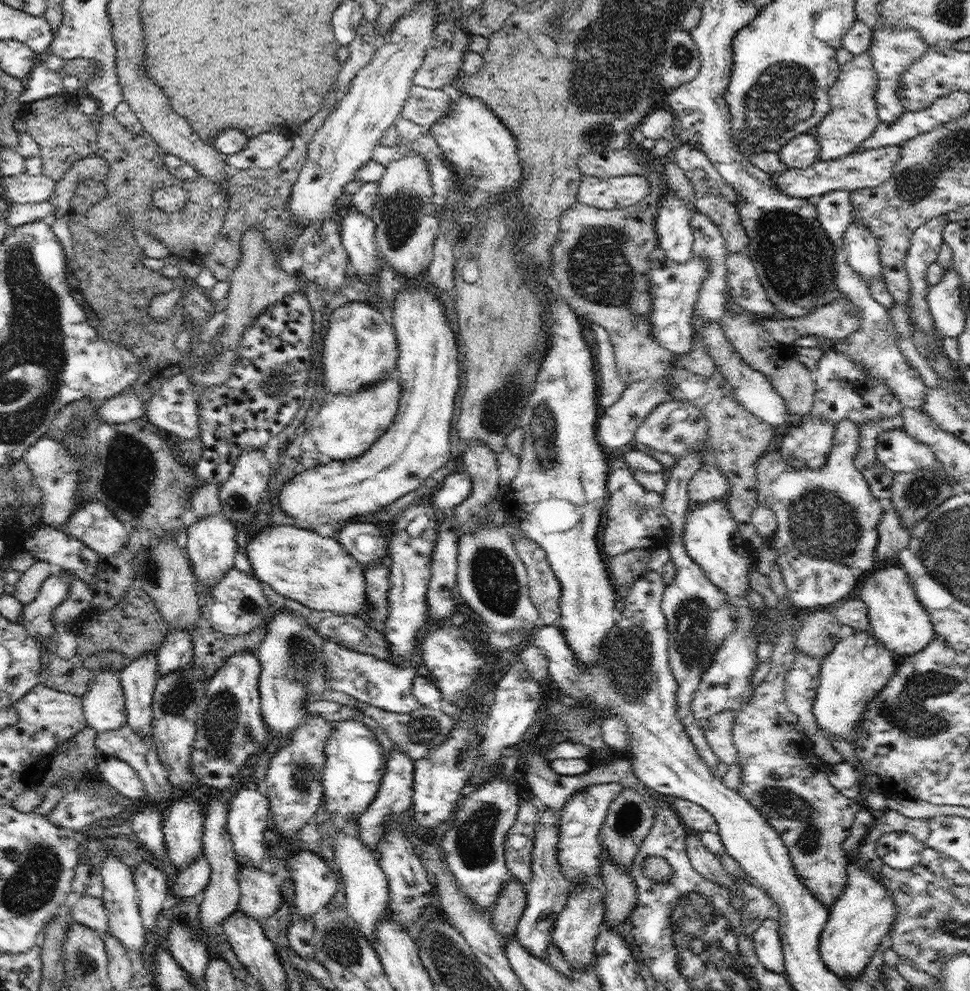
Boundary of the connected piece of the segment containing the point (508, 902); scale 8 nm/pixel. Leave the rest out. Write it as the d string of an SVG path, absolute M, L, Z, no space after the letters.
M512 877L504 884L495 905L491 908L491 924L503 939L514 936L526 904L526 886Z

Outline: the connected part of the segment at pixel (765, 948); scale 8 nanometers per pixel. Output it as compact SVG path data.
M767 919L762 922L752 936L752 942L758 960L764 968L772 972L784 974L784 954L778 932L778 919Z

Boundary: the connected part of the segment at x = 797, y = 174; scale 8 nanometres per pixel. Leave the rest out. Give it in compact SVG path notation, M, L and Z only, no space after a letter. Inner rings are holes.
M899 146L870 148L864 152L852 152L848 156L832 159L829 162L818 160L808 168L786 168L786 171L772 173L772 180L778 190L788 196L798 198L819 199L822 195L836 190L860 190L860 188L876 188L884 184L892 175L892 169L900 157Z

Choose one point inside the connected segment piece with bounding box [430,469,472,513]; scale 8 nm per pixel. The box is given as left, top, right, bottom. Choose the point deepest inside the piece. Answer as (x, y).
(453, 490)

